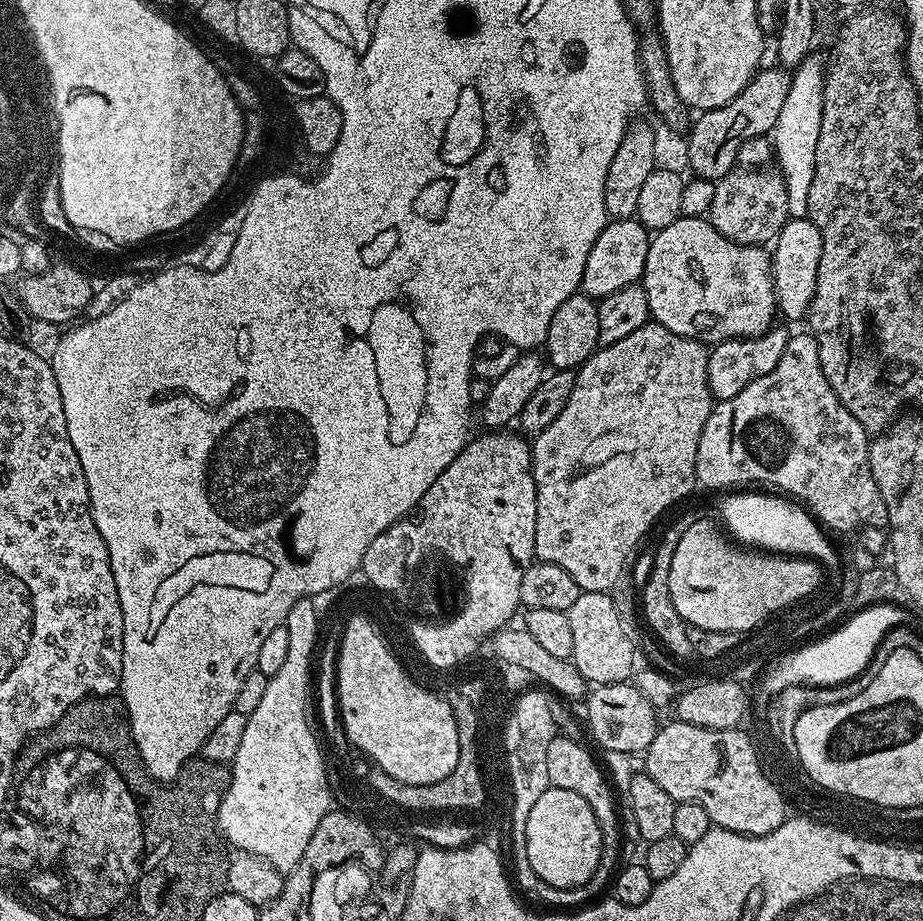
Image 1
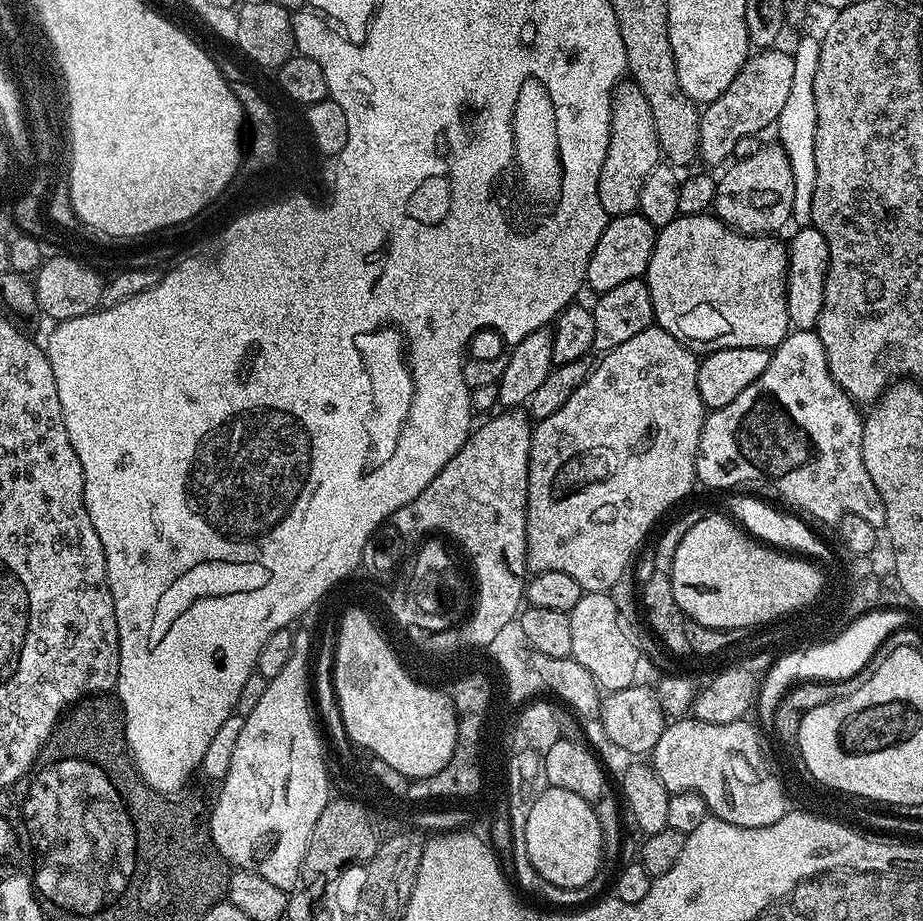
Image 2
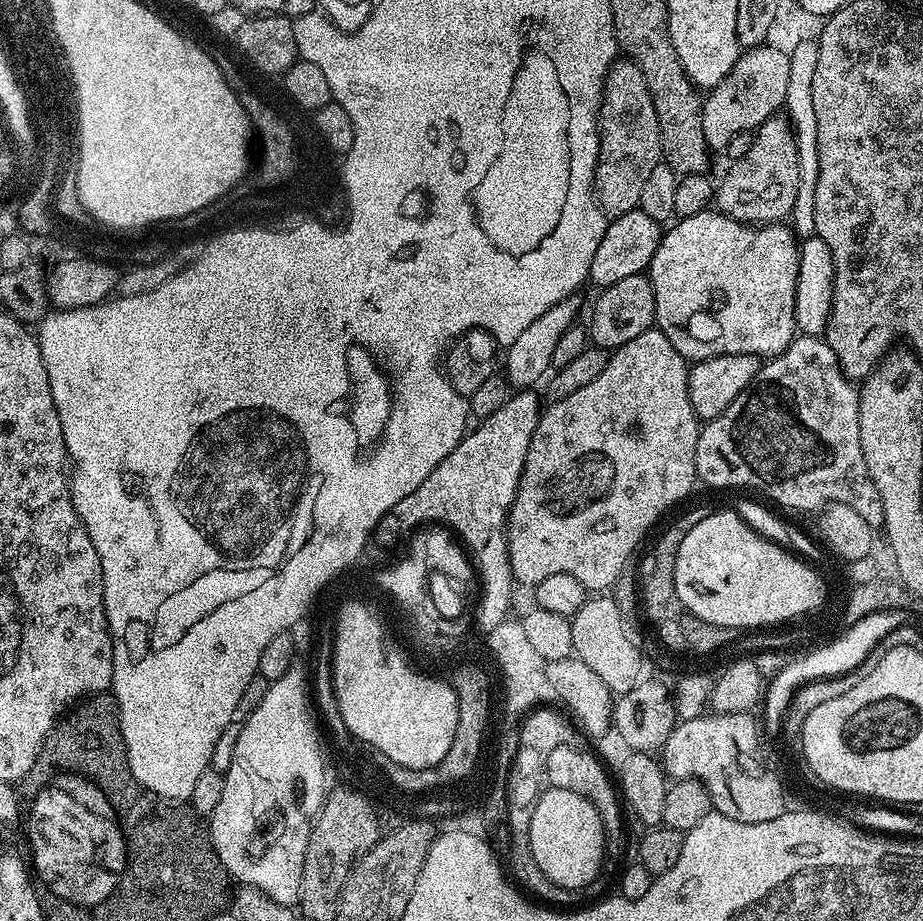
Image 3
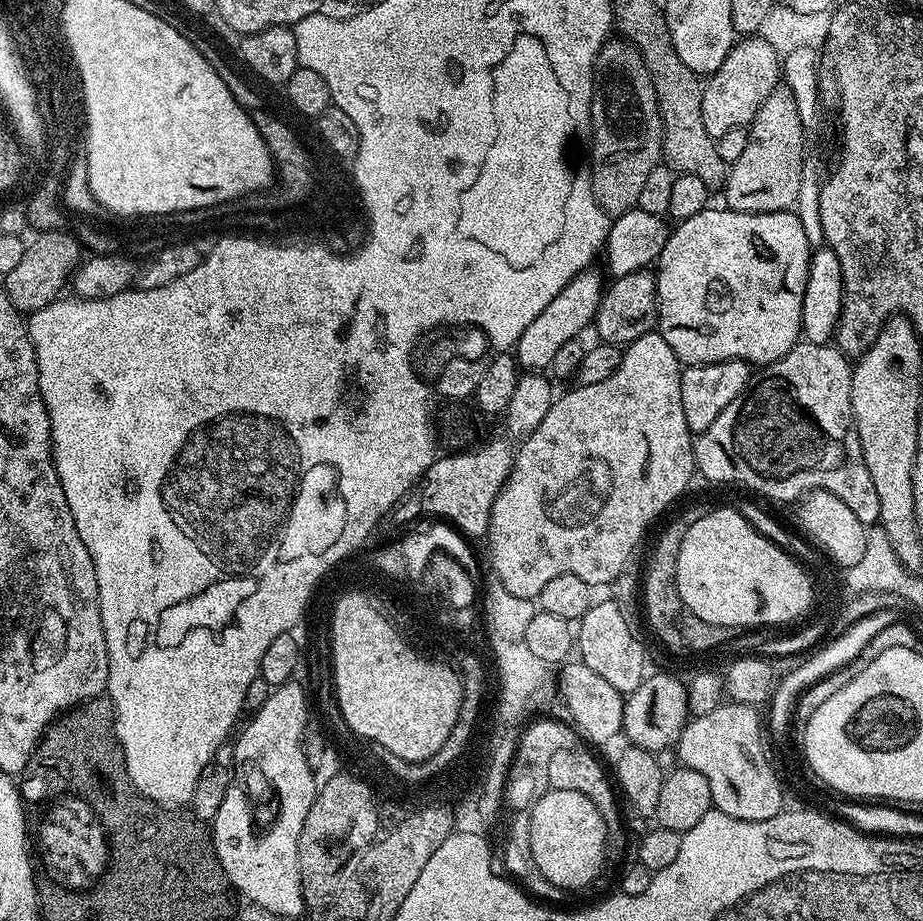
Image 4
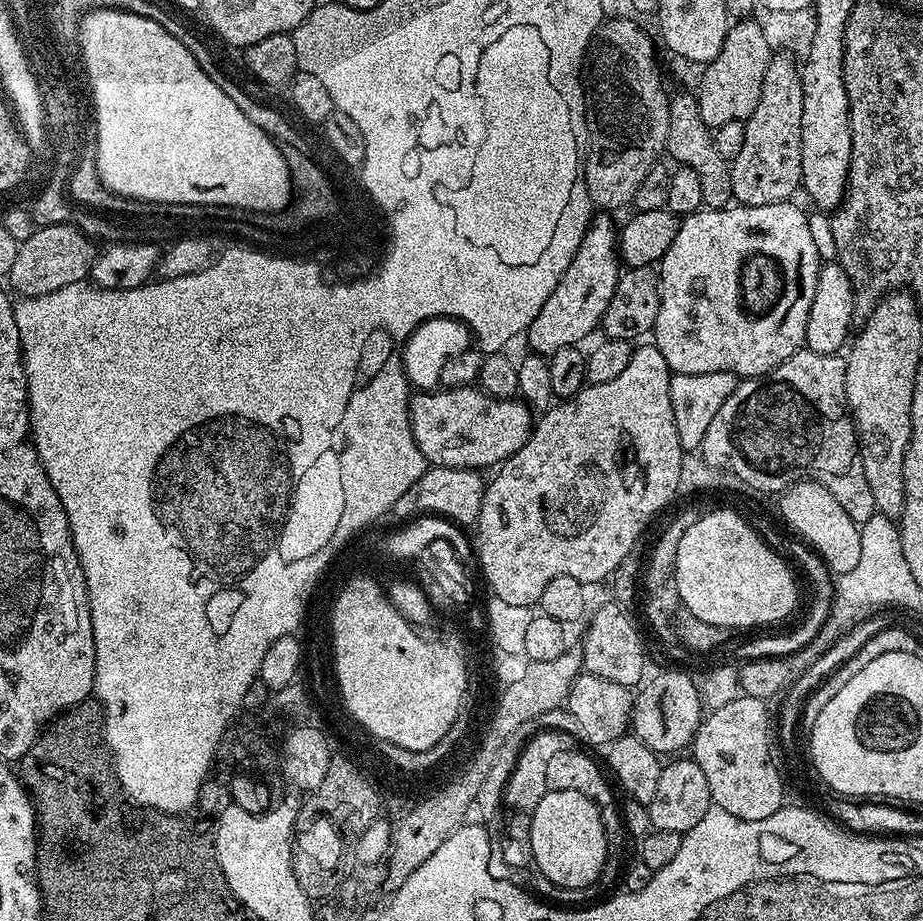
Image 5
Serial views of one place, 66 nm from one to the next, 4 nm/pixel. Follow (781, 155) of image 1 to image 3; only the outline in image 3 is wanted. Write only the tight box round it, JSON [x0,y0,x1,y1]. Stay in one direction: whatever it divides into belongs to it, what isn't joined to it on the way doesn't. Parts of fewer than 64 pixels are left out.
[784,40,818,237]

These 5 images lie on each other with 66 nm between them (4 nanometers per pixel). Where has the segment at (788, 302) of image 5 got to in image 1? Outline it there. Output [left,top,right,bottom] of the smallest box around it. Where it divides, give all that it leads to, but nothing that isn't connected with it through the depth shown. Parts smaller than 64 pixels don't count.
[642,216,777,346]

